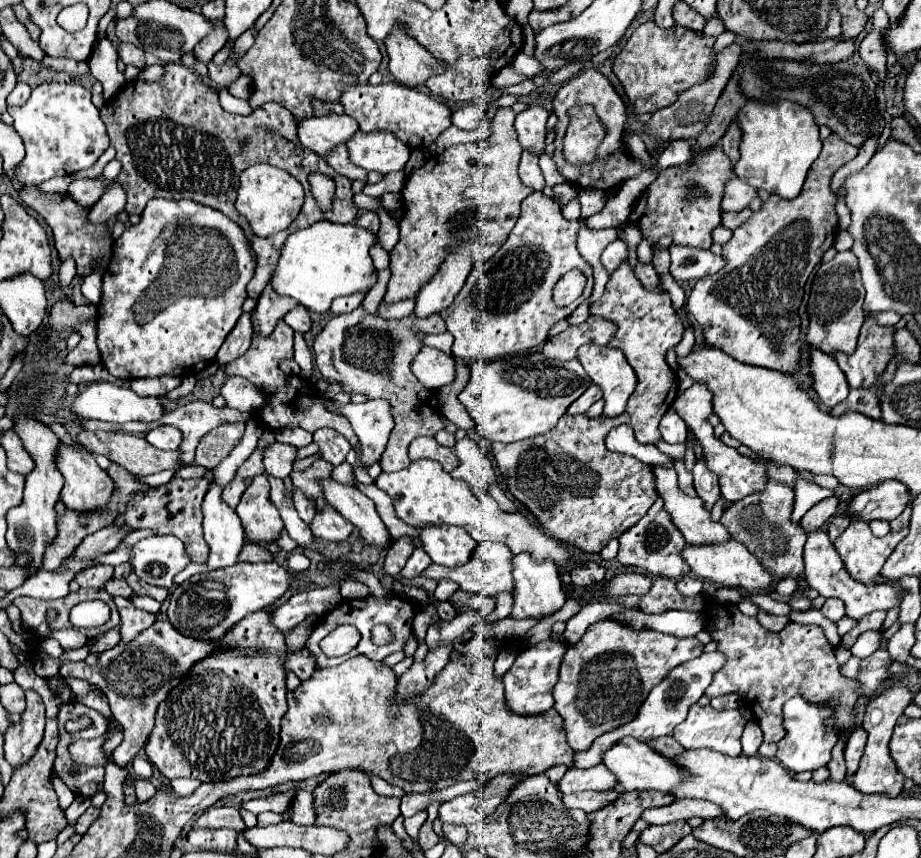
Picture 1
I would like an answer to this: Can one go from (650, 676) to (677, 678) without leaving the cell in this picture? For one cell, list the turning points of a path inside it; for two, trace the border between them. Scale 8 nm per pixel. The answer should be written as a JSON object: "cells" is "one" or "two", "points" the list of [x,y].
{"cells":"two","points":[[607,733],[633,721],[642,703],[648,698],[650,691],[656,685],[659,685],[672,669],[690,659],[699,657],[703,653]]}

